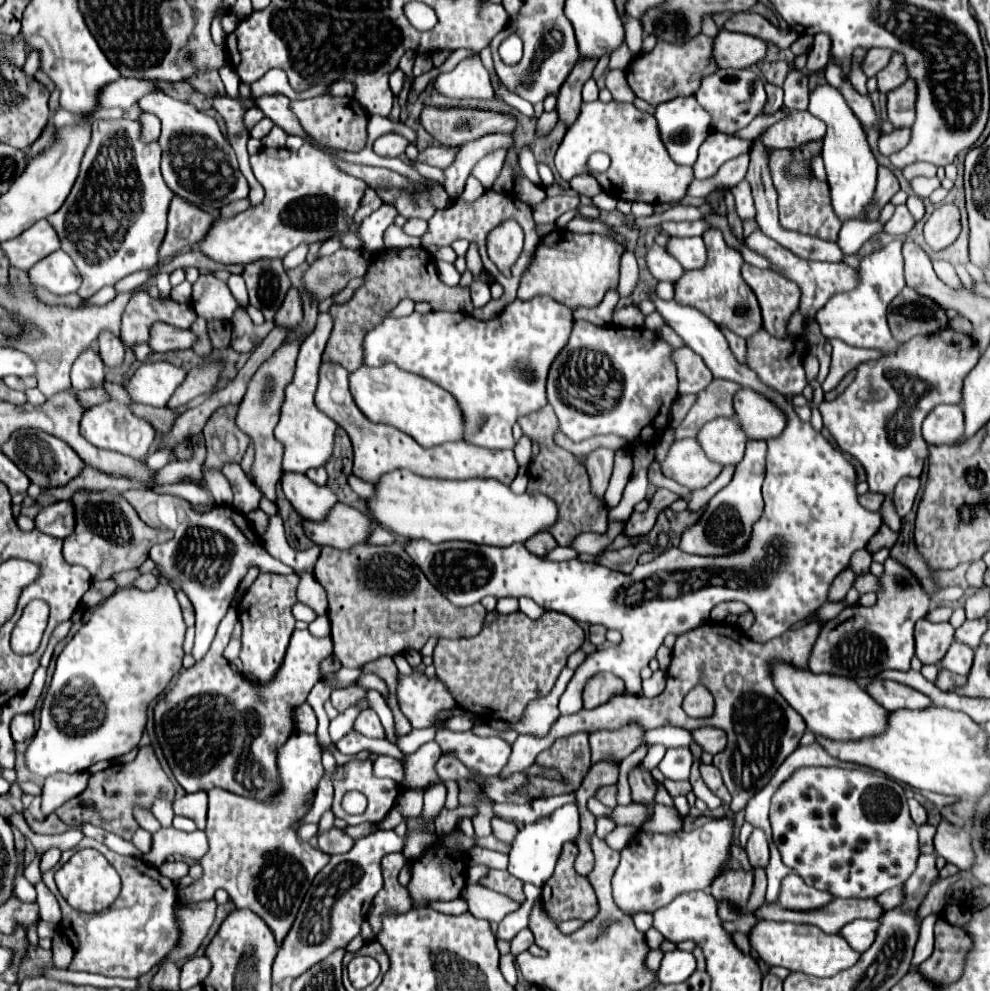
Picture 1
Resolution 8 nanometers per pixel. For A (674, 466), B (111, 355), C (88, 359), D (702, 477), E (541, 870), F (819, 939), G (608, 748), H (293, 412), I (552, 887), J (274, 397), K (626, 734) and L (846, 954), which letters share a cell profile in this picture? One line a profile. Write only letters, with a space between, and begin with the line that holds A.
A D
B
C
E
F L
G K
H
I
J

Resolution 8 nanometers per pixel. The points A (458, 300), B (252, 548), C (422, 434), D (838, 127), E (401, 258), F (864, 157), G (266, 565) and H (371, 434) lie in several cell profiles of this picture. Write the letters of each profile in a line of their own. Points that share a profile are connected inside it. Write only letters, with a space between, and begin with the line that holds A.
A E
B G
C
D F
H

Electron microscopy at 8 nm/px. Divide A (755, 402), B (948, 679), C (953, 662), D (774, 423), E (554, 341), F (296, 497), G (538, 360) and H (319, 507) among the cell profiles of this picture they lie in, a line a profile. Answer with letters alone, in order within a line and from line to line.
A D
B
C
E G
F H

